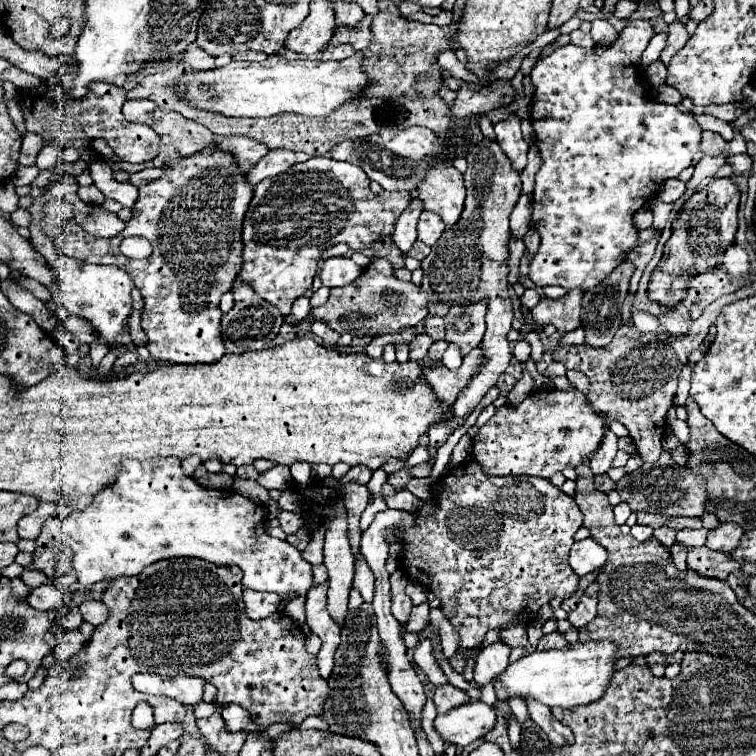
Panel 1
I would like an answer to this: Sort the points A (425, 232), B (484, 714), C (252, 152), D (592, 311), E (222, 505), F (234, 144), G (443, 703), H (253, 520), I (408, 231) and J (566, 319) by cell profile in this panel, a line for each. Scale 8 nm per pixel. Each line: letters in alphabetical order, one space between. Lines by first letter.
A
B
C F
D
E H
G
I
J

